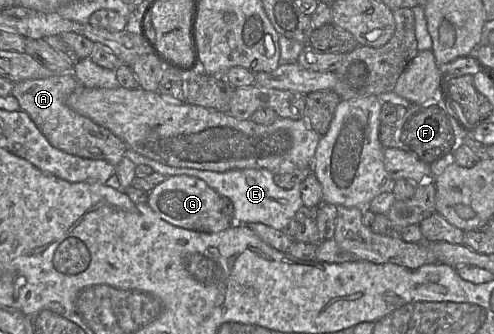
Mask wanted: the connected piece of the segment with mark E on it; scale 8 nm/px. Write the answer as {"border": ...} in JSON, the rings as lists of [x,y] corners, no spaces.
{"border":[[[146,157],[147,165],[154,171],[170,175],[187,175],[204,180],[220,196],[227,197],[234,206],[233,221],[239,224],[262,223],[281,230],[295,217],[297,210],[302,207],[300,184],[291,189],[283,189],[274,182],[274,174],[262,169],[233,169],[225,172],[200,170],[190,167],[172,167]]]}

